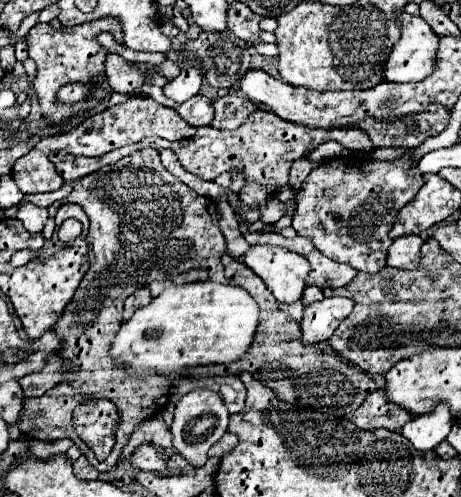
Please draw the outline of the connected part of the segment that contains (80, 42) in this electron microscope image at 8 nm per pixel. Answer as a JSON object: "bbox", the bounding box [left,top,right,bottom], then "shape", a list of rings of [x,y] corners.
{"bbox":[25,17,123,127],"shape":[[[103,17],[103,19],[91,21],[91,23],[81,23],[81,25],[69,27],[67,31],[55,31],[49,23],[39,23],[27,33],[25,41],[27,41],[29,57],[39,67],[39,73],[37,73],[37,77],[33,81],[33,89],[35,89],[37,97],[39,97],[41,115],[47,121],[47,127],[61,125],[61,123],[65,123],[65,121],[69,121],[69,119],[73,119],[77,115],[83,115],[89,109],[95,109],[111,93],[109,83],[99,81],[99,85],[95,85],[89,91],[85,101],[79,101],[75,105],[55,105],[57,91],[63,85],[89,83],[89,81],[95,81],[97,77],[105,75],[105,57],[107,57],[109,51],[105,47],[101,47],[101,43],[97,41],[97,35],[103,33],[103,31],[109,31],[115,37],[115,41],[119,45],[123,45],[123,31],[121,31],[121,23],[119,23],[117,17]]]}

